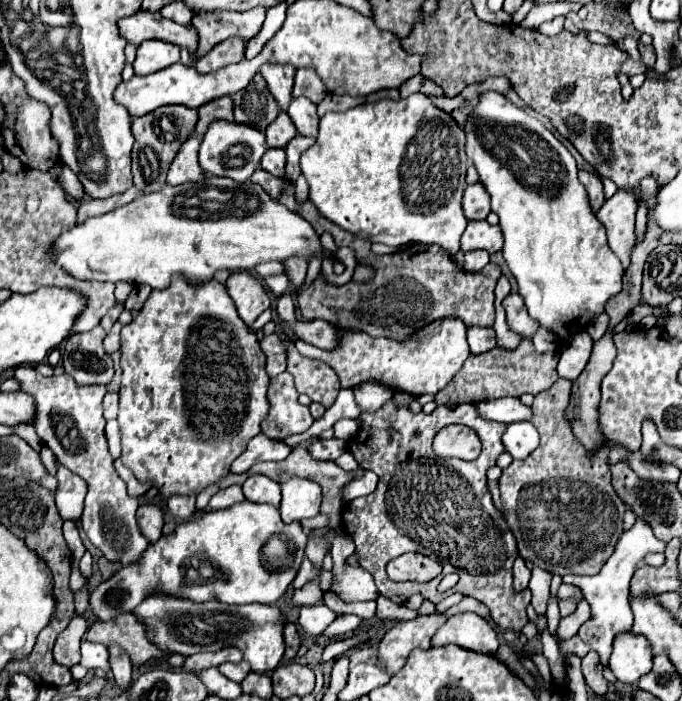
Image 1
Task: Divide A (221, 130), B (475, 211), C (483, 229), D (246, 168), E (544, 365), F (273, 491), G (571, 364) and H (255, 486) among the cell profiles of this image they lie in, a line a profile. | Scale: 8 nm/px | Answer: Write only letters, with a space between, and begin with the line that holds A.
A D
B
C
E
F H
G

